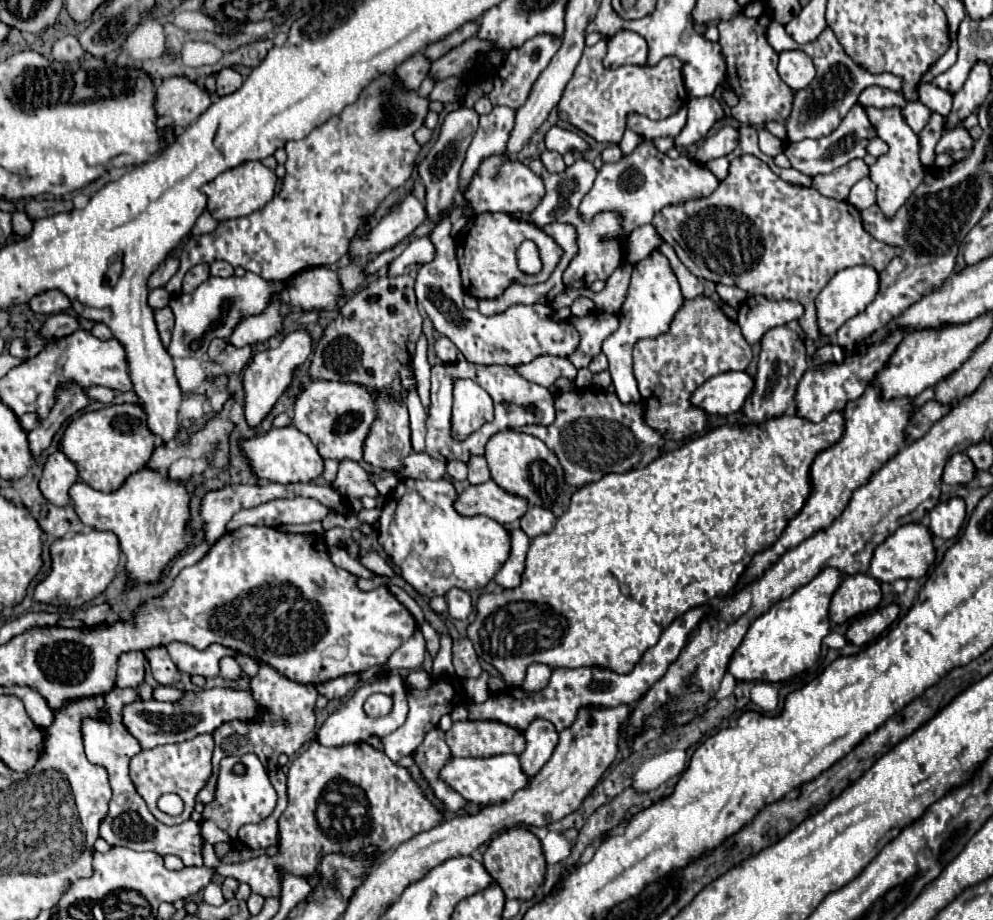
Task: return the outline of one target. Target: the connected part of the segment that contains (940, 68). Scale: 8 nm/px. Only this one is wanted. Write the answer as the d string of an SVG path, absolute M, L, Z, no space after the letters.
M957 34L952 38L950 36L951 44L950 48L946 50L946 54L924 74L924 78L922 78L922 82L932 82L938 74L942 74L942 72L946 72L954 62L957 60L957 54L958 54L958 45L957 45Z

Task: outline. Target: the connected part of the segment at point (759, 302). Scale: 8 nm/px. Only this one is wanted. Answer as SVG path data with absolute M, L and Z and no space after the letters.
M750 296L738 310L738 326L748 344L760 342L766 330L774 326L782 326L790 320L800 320L804 308L798 302L782 300L772 302L762 296Z

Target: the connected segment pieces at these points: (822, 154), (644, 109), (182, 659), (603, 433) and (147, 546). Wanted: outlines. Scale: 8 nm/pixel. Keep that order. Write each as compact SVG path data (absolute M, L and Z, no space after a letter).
M856 104L832 134L828 134L820 140L802 140L802 142L788 144L784 154L792 162L792 168L796 168L798 172L812 178L812 176L818 176L818 174L828 174L828 172L836 170L838 166L848 164L854 158L864 158L866 156L866 146L872 138L876 138L876 130L870 124L864 106Z
M602 40L584 48L574 76L566 84L566 90L556 106L560 120L570 122L596 142L618 144L626 130L626 116L630 112L638 112L650 120L664 120L688 102L688 92L682 80L682 62L678 58L662 58L656 66L622 66L618 70L608 70L602 66L604 56L606 42Z
M170 642L166 646L172 662L188 674L200 674L204 678L212 678L220 674L220 658L222 656L236 656L234 650L222 644L208 646L206 650L194 650L194 646L184 644L184 642Z
M572 390L572 392L556 392L556 422L550 426L522 426L524 434L532 434L540 438L560 460L566 484L586 486L590 482L600 480L610 472L628 472L632 470L644 456L648 446L654 446L654 436L646 432L646 418L642 418L642 404L634 402L630 406L620 404L618 396L608 390Z
M142 468L130 474L120 490L106 494L90 488L84 482L76 482L68 494L78 518L84 524L96 530L110 530L118 536L120 548L126 556L126 570L130 580L156 582L162 568L190 544L186 520L192 488L194 484L166 480L156 470Z

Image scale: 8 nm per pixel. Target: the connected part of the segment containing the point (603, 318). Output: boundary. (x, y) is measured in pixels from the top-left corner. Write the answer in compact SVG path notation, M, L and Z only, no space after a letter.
M598 310L594 314L588 314L582 318L570 316L568 322L574 324L580 334L578 350L574 350L574 354L570 354L570 358L568 358L576 368L588 366L590 360L600 352L602 342L618 328L616 314L606 314L606 312L598 312Z

